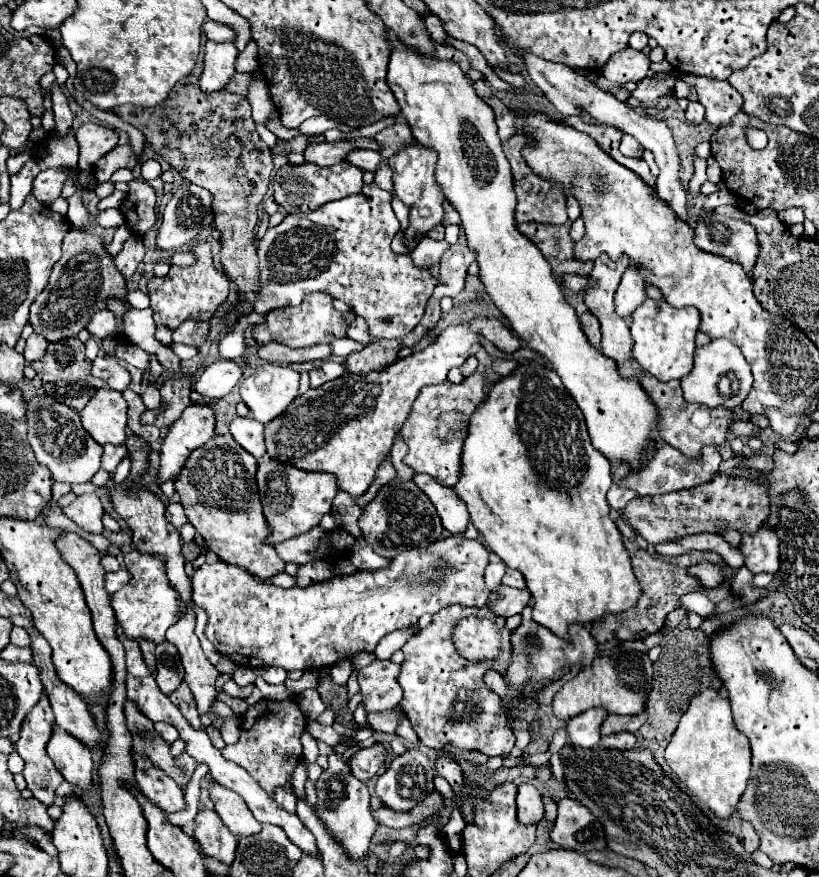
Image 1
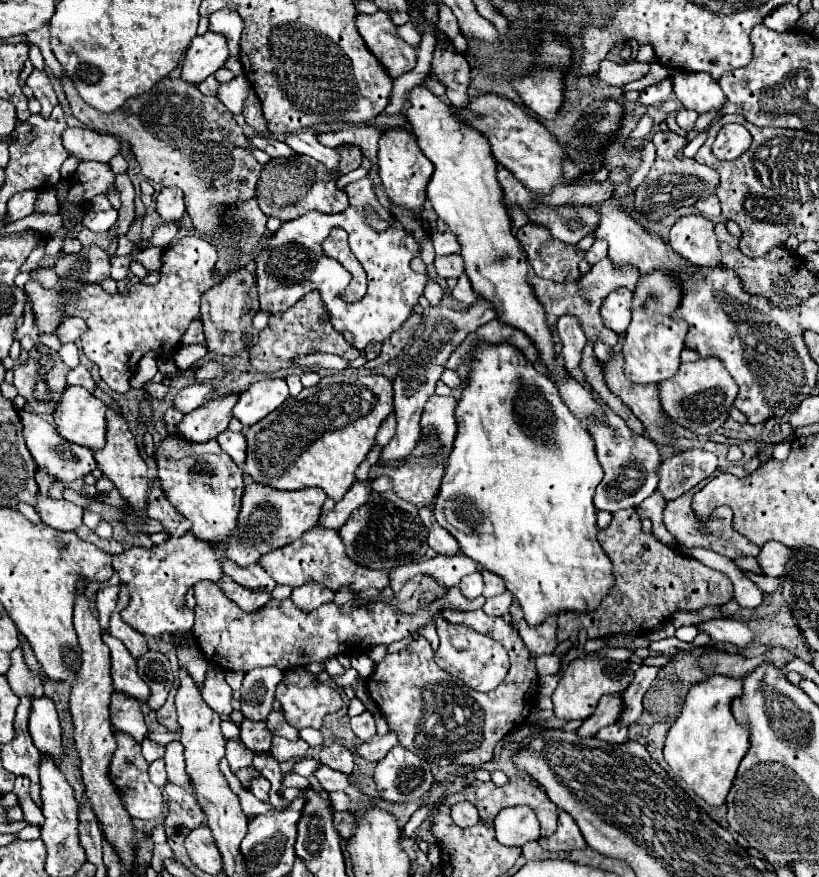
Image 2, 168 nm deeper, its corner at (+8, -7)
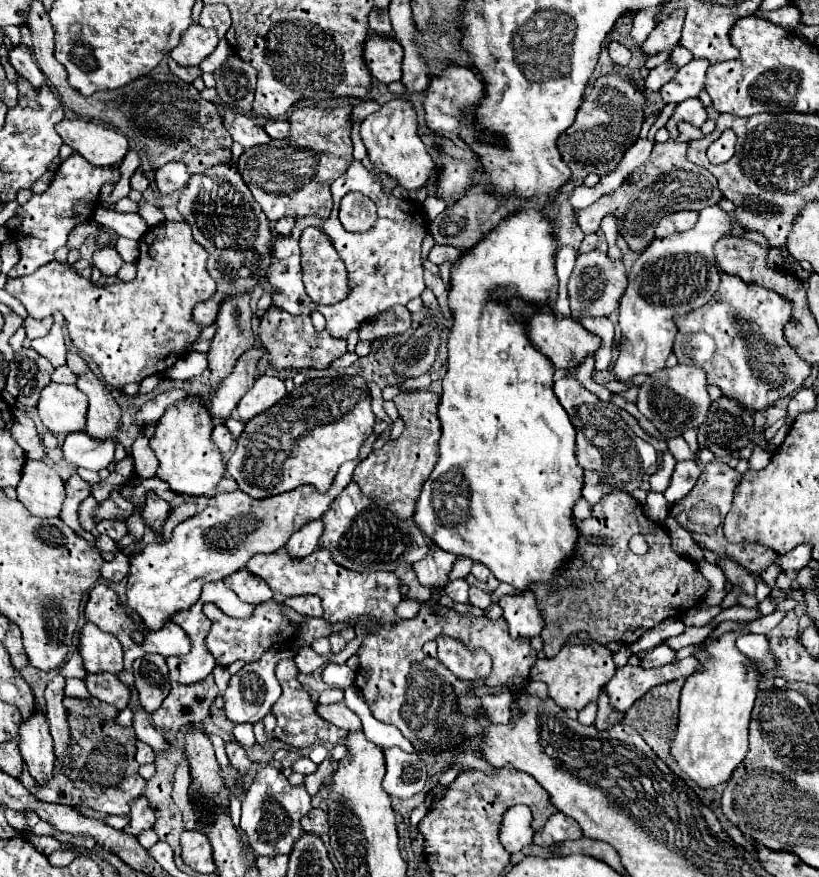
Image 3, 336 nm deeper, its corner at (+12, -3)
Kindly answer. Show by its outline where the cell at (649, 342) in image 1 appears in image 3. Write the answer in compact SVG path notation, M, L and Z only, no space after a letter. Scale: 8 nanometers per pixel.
M712 205L698 213L698 223L690 231L654 239L634 261L626 293L618 307L622 341L614 373L620 381L628 381L638 373L650 375L664 369L676 337L674 319L686 311L706 305L714 297L716 287L720 287L720 269L714 257L714 243L724 235L732 235L732 227L732 217L718 205Z

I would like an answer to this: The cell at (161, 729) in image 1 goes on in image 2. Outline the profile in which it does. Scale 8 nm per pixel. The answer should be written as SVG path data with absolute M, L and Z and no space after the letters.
M146 737L142 741L142 755L144 755L144 759L148 763L152 763L152 761L164 757L164 745L160 745L160 743L156 743L156 741L152 741L152 739Z

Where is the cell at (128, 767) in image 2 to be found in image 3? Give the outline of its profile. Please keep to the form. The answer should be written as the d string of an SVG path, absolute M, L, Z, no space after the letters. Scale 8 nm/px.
M66 697L64 707L68 709L68 727L70 727L70 747L64 753L72 761L72 769L64 769L60 759L56 759L56 773L48 785L36 785L32 775L26 771L20 773L18 781L38 799L56 805L68 805L72 809L88 807L106 815L128 815L130 801L144 793L146 781L138 775L136 753L136 735L132 727L122 727L116 723L118 709L104 705L94 697L78 699Z

